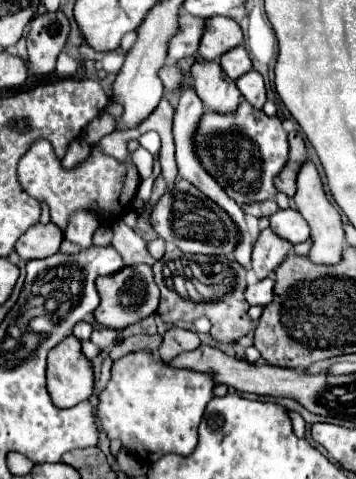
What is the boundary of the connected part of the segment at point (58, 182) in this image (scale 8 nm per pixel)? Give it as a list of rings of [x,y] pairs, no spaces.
[[[37,140],[19,162],[19,182],[27,194],[49,204],[51,222],[65,230],[69,214],[83,208],[93,210],[99,220],[119,220],[129,210],[129,204],[137,194],[139,172],[131,162],[121,164],[115,158],[105,156],[97,146],[85,162],[77,164],[73,170],[63,170],[51,144],[47,140]]]

